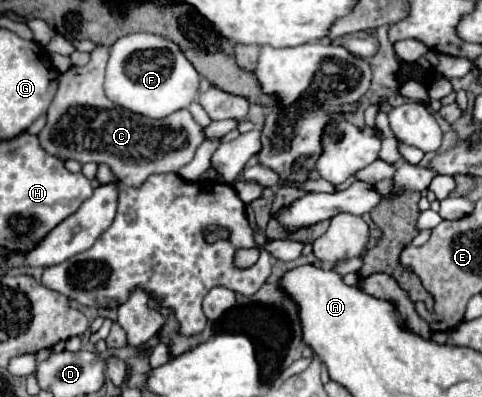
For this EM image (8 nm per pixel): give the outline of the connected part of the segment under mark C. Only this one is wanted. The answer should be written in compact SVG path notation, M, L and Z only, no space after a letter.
M98 47L96 51L92 51L92 59L88 65L70 67L66 73L60 75L56 97L52 99L52 105L48 109L48 123L40 131L42 147L62 161L76 159L82 165L88 161L106 163L116 175L116 179L126 187L140 187L152 173L178 173L184 165L192 161L198 145L204 141L202 127L194 121L188 109L180 109L164 119L150 119L112 103L104 93L106 61L108 61L108 47Z

